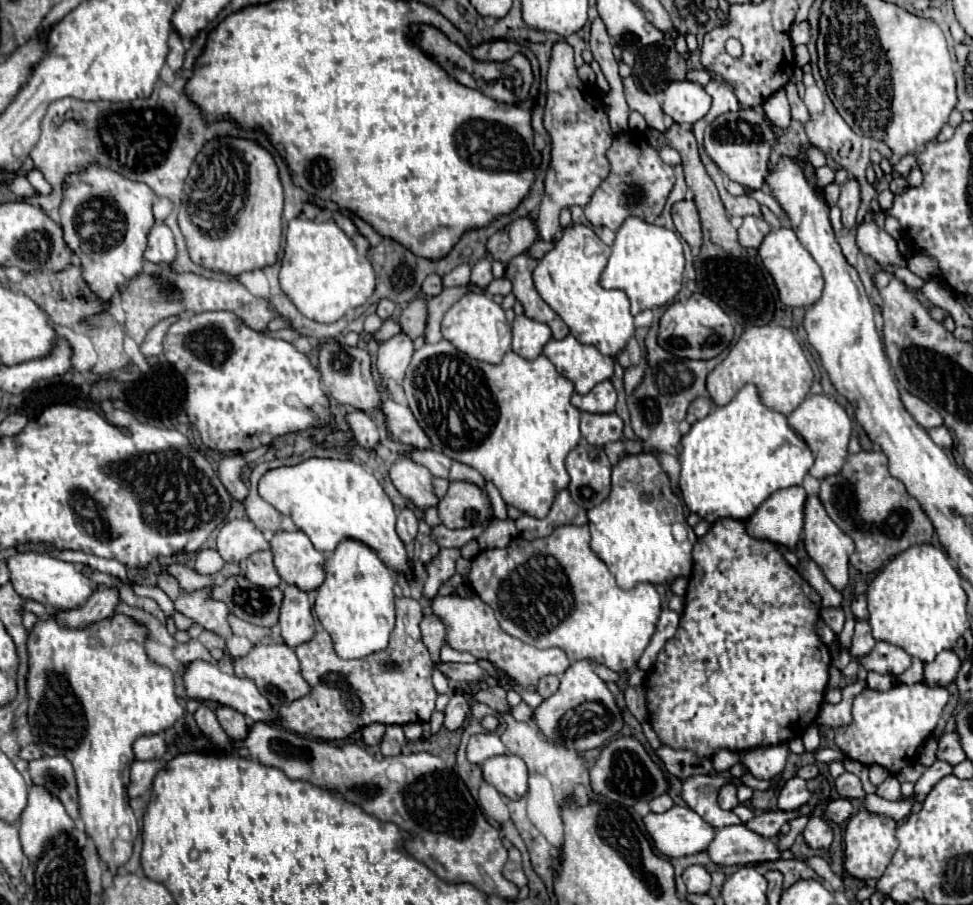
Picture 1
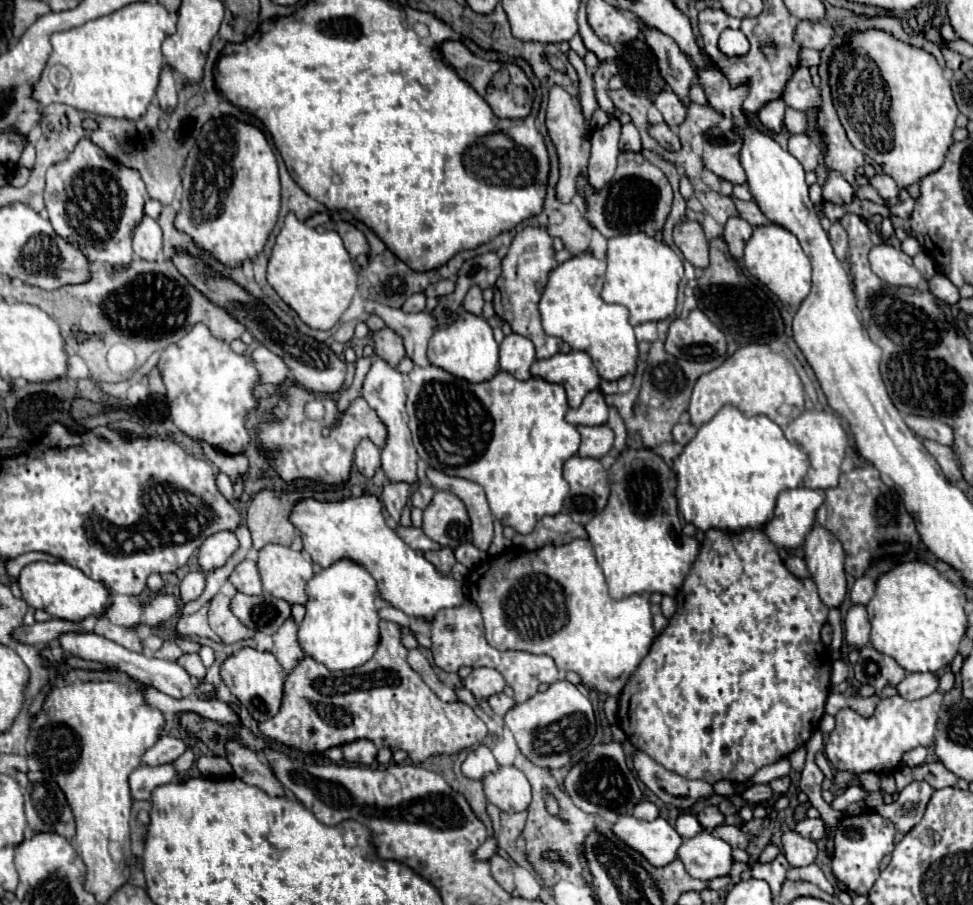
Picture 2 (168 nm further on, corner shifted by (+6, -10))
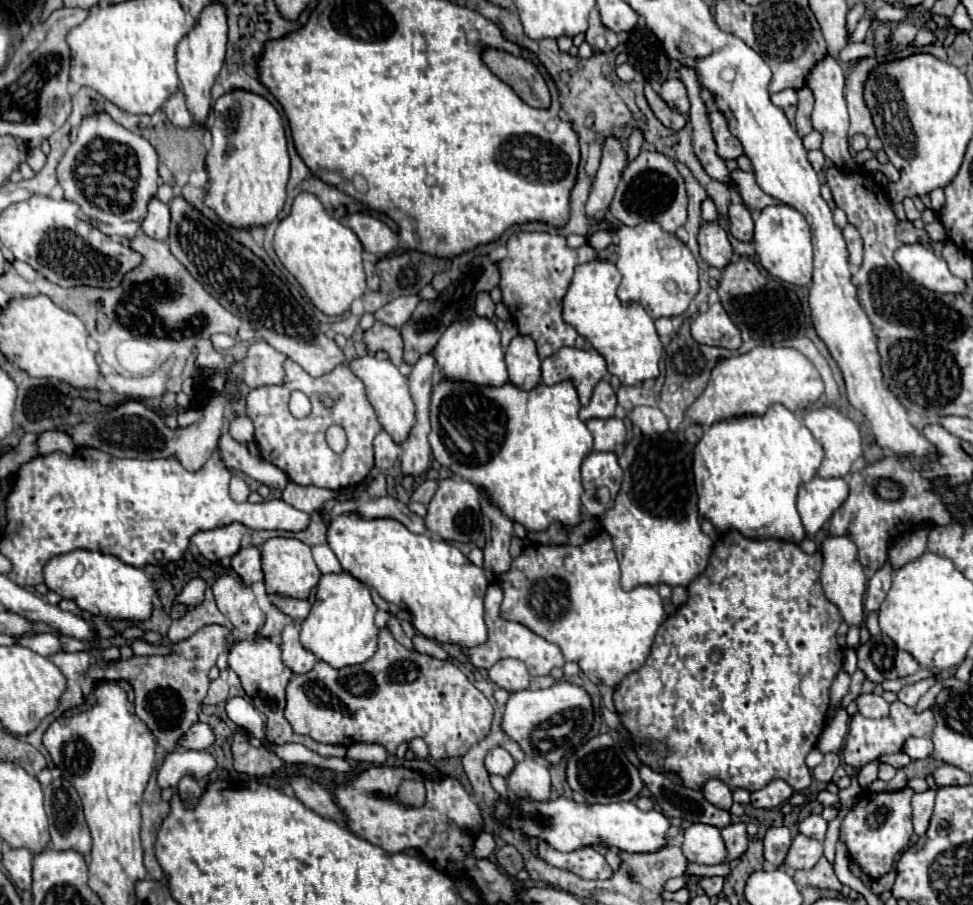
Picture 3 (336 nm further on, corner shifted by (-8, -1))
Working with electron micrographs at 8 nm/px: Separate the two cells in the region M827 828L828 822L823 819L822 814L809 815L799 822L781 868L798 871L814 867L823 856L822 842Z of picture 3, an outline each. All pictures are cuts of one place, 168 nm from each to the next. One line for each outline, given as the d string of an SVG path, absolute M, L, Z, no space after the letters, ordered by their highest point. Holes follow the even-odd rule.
M822 814L809 815L804 821L799 822L799 825L795 828L796 832L811 839L817 839L820 842L824 841L828 828L828 822L823 819Z
M796 832L794 833L788 854L784 858L781 868L792 871L811 869L818 863L822 856L822 842Z

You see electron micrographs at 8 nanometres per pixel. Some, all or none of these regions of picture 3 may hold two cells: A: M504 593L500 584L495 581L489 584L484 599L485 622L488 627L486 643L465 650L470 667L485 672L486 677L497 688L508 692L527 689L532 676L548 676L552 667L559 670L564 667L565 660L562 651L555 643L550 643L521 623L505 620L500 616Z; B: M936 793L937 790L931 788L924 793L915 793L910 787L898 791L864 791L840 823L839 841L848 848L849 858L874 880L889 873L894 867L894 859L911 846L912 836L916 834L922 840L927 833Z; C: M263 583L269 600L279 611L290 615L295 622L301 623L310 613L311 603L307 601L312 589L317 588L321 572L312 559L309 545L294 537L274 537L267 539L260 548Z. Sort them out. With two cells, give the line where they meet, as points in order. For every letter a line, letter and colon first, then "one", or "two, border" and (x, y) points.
A: two, border (484, 671), (502, 658), (513, 657), (519, 658), (524, 663), (531, 676)
B: two, border (915, 793), (910, 800), (912, 805), (912, 829), (914, 833)
C: two, border (269, 594), (273, 593), (292, 598), (306, 599)

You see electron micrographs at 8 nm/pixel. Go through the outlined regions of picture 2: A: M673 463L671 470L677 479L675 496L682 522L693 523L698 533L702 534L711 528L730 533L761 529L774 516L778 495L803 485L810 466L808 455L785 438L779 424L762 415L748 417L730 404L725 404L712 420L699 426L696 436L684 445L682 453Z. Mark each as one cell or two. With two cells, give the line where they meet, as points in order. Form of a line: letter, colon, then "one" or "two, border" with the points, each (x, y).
A: one

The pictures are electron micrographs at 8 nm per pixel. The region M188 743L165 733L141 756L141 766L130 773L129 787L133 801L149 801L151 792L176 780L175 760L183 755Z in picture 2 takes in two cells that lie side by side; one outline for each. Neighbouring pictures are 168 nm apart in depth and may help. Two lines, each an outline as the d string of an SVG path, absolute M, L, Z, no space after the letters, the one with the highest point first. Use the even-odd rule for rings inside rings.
M164 733L161 735L161 738L158 738L156 744L151 746L141 756L141 765L158 766L168 763L174 764L175 760L183 755L188 745L185 740L174 738Z
M173 763L158 766L141 765L130 773L129 787L133 801L149 801L151 792L175 781L177 770Z

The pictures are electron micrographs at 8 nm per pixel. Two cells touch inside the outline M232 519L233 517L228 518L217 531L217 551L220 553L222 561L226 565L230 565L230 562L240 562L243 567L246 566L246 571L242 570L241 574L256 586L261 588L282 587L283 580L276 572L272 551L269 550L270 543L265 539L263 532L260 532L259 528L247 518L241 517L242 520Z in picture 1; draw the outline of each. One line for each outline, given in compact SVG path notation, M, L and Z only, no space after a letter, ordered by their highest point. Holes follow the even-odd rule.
M244 517L242 520L228 518L217 531L217 551L226 565L245 560L254 552L270 549L270 543L254 523Z
M261 550L250 554L243 564L243 567L245 566L246 571L242 570L241 574L256 586L261 588L283 586L283 580L278 576L276 567L274 567L271 550Z

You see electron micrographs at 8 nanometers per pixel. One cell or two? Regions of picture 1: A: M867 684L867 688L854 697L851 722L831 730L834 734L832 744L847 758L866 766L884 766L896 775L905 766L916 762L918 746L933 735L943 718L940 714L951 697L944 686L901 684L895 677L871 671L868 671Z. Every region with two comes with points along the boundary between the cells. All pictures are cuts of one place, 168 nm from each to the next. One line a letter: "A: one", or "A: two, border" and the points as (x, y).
A: two, border (896, 682), (887, 690), (867, 688)

